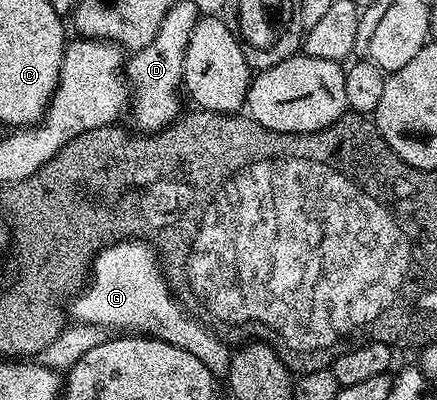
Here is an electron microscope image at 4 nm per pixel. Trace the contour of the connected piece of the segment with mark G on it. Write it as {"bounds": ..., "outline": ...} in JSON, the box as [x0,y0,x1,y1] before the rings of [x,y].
{"bounds":[69,240,231,376],"outline":[[[131,240],[104,247],[94,258],[88,285],[75,293],[72,301],[69,313],[72,318],[74,313],[75,323],[115,326],[118,332],[137,332],[162,339],[176,344],[176,348],[184,348],[184,352],[192,352],[215,376],[224,376],[230,371],[231,347],[178,301],[154,251],[145,242]]]}

